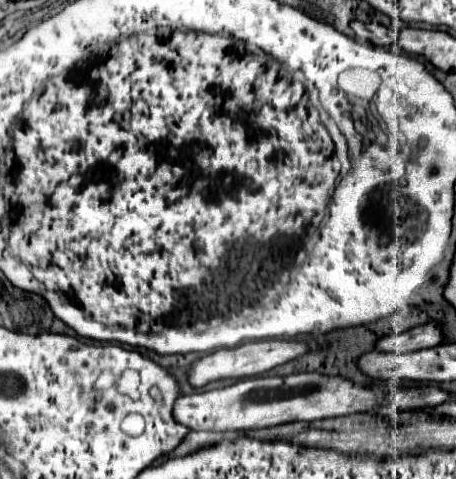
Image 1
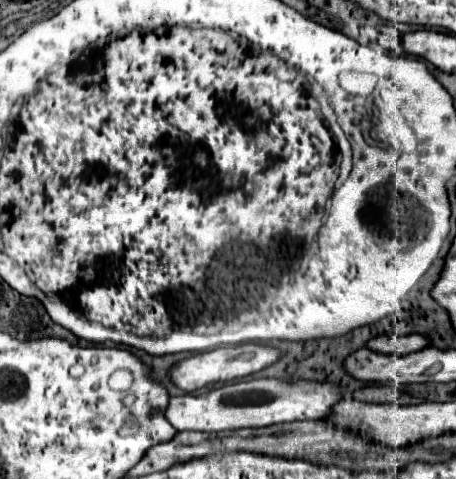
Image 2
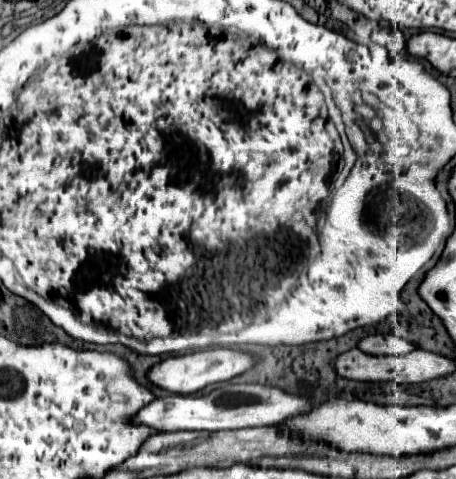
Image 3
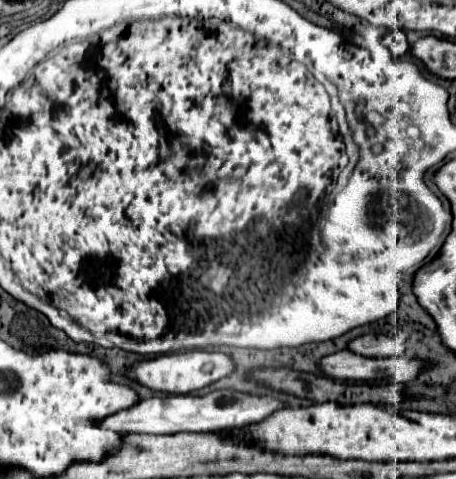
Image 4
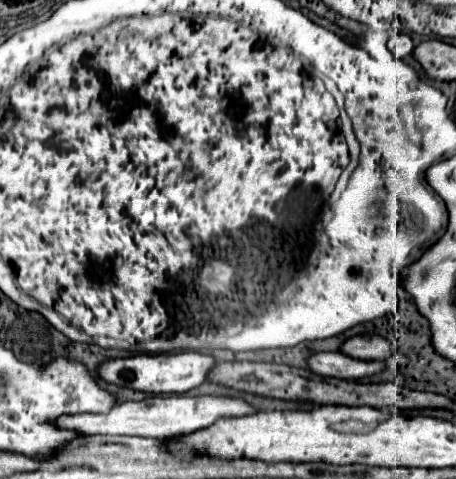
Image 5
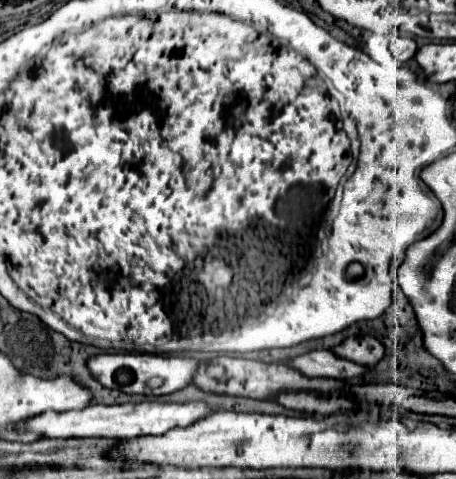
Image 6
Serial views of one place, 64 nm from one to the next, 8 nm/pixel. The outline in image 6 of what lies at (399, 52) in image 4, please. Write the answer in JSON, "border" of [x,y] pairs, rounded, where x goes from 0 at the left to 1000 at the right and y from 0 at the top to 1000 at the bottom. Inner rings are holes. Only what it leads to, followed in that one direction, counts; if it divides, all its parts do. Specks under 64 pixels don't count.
{"border":[[[864,75],[855,84],[855,100],[860,100],[860,113],[864,113],[868,125],[890,129],[890,125],[908,121],[917,96],[912,96],[912,88],[899,75]]]}

